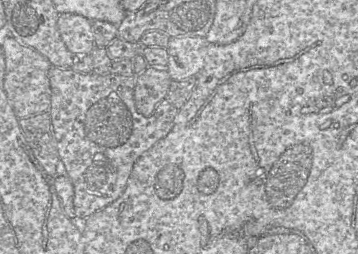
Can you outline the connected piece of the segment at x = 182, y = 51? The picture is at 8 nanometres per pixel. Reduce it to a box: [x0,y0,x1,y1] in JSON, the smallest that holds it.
[166,37,209,80]

